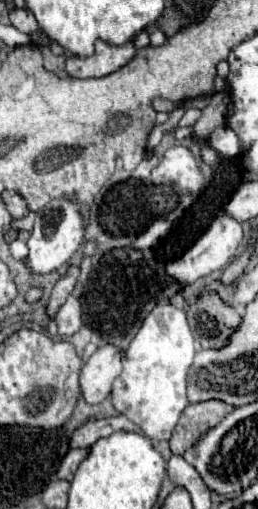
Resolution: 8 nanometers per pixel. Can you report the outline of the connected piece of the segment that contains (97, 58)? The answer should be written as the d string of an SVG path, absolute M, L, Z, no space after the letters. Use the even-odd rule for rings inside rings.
M104 40L96 42L96 52L88 58L78 58L78 56L68 56L66 60L66 70L74 78L100 78L106 74L112 74L114 70L120 70L130 62L136 54L134 42L126 42L120 46L108 44Z

